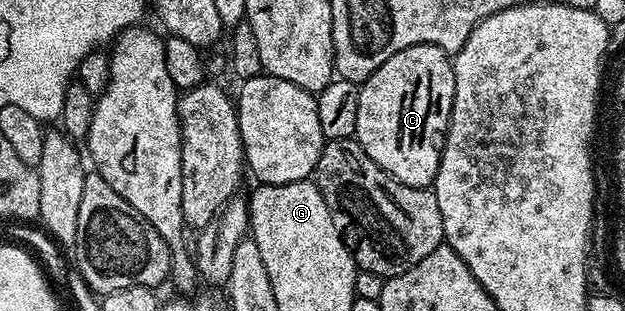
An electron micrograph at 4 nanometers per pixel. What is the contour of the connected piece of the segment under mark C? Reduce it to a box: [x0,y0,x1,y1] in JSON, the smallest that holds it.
[353,44,454,188]

